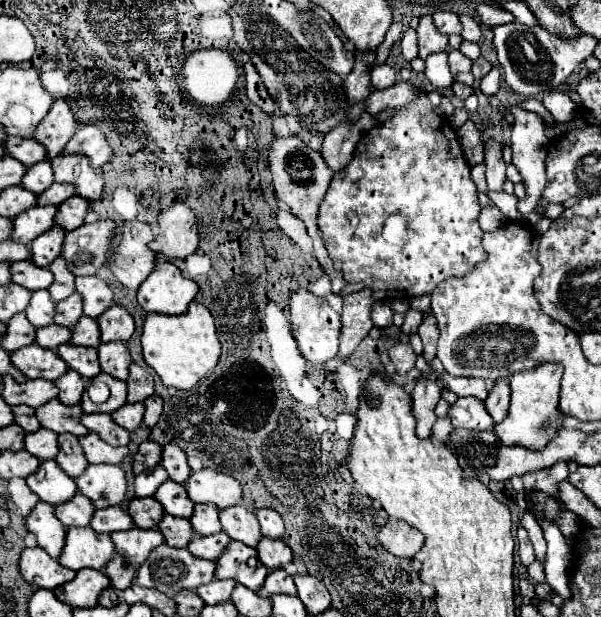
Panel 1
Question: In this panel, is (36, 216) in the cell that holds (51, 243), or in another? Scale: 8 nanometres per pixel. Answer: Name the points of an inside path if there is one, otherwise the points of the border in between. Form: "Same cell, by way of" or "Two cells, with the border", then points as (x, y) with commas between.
Two cells, with the border (30, 246), (39, 235), (46, 233), (56, 224)

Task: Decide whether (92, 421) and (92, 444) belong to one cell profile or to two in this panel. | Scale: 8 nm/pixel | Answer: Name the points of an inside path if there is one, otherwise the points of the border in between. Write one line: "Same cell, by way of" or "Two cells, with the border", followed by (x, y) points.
Two cells, with the border (90, 432), (97, 433), (97, 435), (99, 435), (99, 437), (101, 437), (103, 441), (109, 443), (109, 445), (129, 446)

